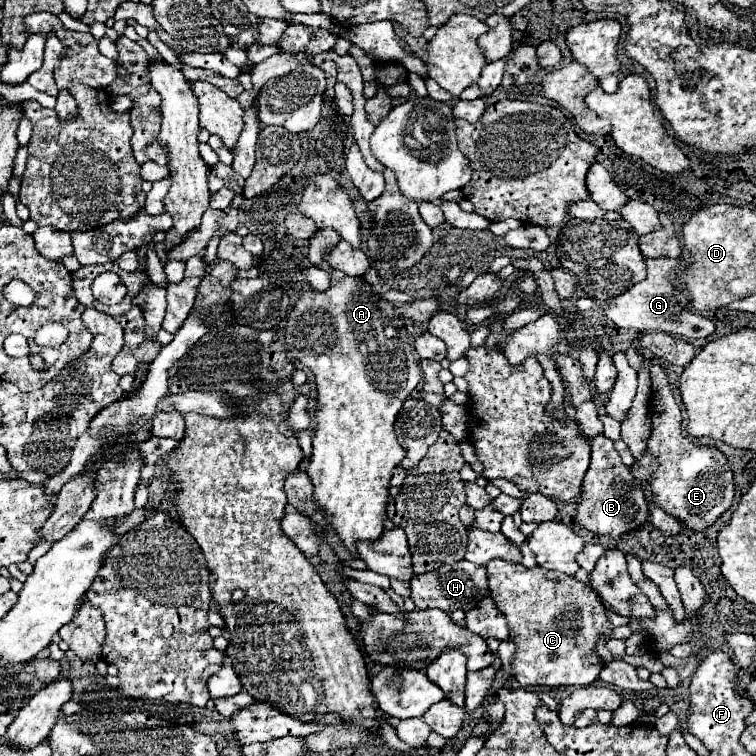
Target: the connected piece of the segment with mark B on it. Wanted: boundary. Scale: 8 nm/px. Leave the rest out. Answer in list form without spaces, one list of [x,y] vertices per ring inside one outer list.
[[[602,433],[590,437],[588,441],[590,441],[590,467],[582,483],[576,521],[596,535],[612,535],[612,539],[616,539],[618,535],[632,531],[648,521],[648,505],[644,501],[642,491],[638,487],[632,487],[636,481],[630,475],[630,467],[626,467],[620,461],[614,443],[606,439]]]

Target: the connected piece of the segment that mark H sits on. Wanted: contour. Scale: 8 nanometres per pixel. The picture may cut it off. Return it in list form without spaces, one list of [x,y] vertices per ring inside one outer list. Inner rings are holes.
[[[456,561],[452,565],[444,565],[436,571],[428,571],[422,575],[416,575],[410,581],[410,591],[412,591],[412,601],[416,609],[442,609],[442,611],[454,611],[454,609],[472,609],[482,597],[486,597],[488,591],[488,579],[486,579],[486,569],[484,565],[474,565],[470,561]]]

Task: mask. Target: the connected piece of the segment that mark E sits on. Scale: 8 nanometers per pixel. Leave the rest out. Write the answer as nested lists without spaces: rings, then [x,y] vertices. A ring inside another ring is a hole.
[[[660,365],[650,367],[650,377],[652,377],[652,401],[650,401],[650,419],[652,419],[652,435],[648,439],[648,453],[652,453],[658,461],[660,467],[654,473],[652,479],[652,489],[656,495],[656,503],[666,511],[672,513],[674,519],[686,523],[694,531],[702,531],[704,527],[712,525],[730,505],[734,499],[734,479],[732,479],[732,469],[728,459],[724,457],[722,451],[716,447],[708,445],[696,445],[692,439],[688,439],[682,433],[682,411],[674,399],[674,393],[670,389],[668,377]]]

